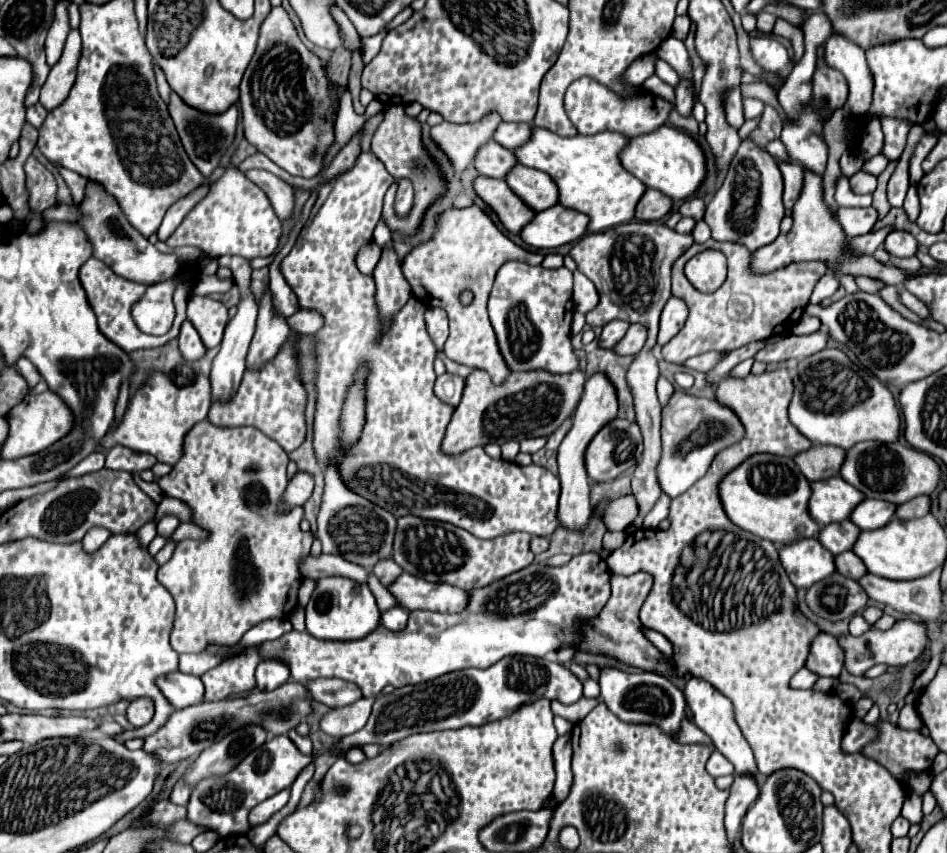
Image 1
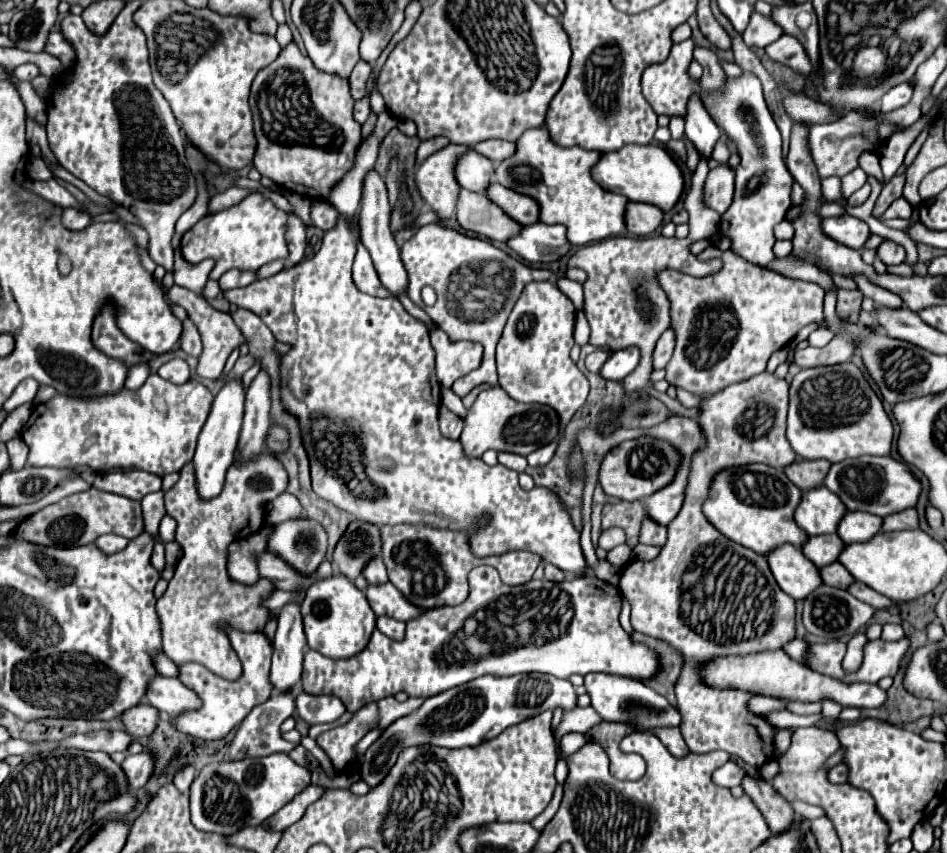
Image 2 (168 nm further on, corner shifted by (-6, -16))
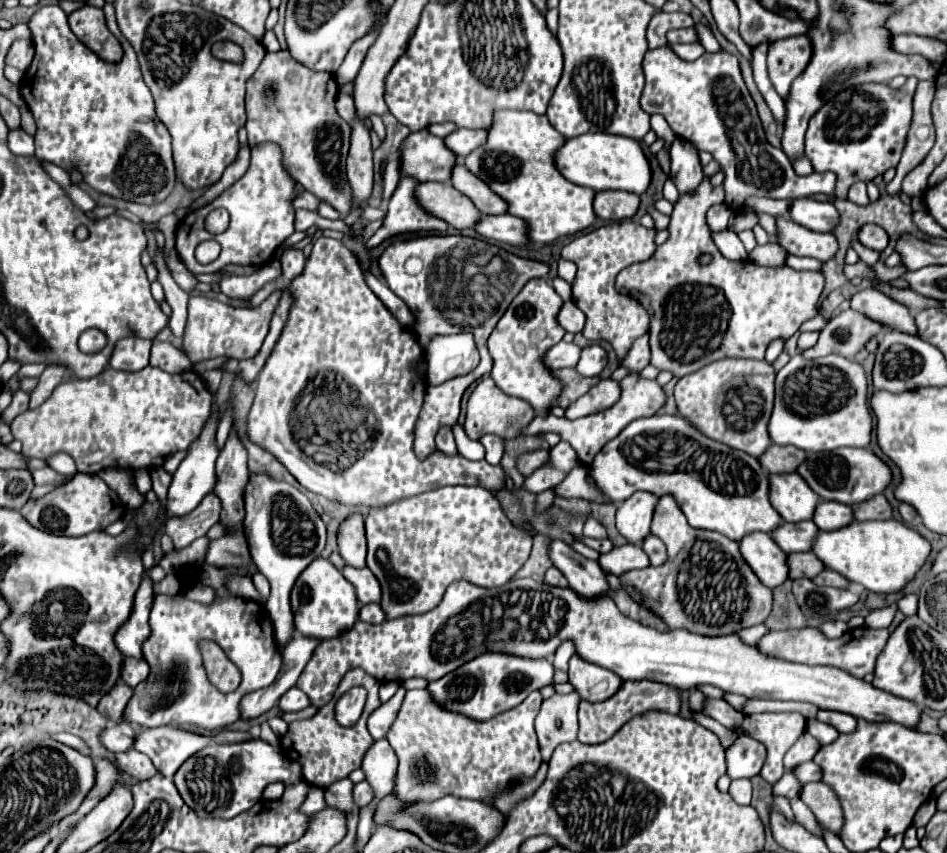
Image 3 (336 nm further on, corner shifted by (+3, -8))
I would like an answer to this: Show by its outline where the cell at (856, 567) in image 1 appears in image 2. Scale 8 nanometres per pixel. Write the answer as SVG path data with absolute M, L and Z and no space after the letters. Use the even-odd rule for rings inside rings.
M833 562L833 564L827 564L827 566L819 568L819 574L821 574L823 584L833 586L833 588L847 588L855 580L847 572L847 568L843 568L843 564L839 564L839 562Z

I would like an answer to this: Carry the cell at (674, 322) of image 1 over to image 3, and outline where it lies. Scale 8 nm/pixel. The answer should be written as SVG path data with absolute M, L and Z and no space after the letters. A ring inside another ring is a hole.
M644 334L644 336L640 336L640 338L634 342L634 346L630 348L628 356L626 356L624 362L622 362L628 370L640 372L644 366L650 364L650 344L648 344L648 340L650 340L650 336Z

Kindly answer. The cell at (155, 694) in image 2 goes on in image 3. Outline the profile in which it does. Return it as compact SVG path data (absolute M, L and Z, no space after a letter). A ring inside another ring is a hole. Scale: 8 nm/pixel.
M126 658L126 664L122 666L122 680L130 688L136 688L140 682L148 680L148 676L150 676L150 666L146 660L128 660Z

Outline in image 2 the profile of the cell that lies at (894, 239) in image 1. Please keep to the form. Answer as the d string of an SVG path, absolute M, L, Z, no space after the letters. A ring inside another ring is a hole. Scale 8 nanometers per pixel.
M883 240L879 246L877 246L877 256L883 264L901 264L905 262L905 250L903 246L891 242L891 240Z

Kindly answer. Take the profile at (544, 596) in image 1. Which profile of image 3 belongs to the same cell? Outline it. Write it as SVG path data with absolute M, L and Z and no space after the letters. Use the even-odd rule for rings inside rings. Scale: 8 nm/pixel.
M532 578L510 580L500 588L480 588L468 580L458 580L448 586L444 600L430 612L400 616L378 626L356 622L350 632L334 640L322 640L322 644L316 646L298 678L298 688L312 698L314 706L322 708L332 700L342 676L352 668L362 668L378 682L404 682L408 678L424 678L430 682L484 652L538 660L552 656L566 640L574 644L582 660L612 670L622 676L622 680L654 680L678 690L712 684L724 692L742 694L746 698L812 702L822 710L848 712L854 718L870 722L898 722L908 728L914 728L920 718L920 710L914 702L884 692L840 668L806 666L766 656L736 634L700 636L684 630L658 632L622 616L610 594L584 598L572 588L538 584ZM502 594L518 594L518 604L504 604L500 600Z

